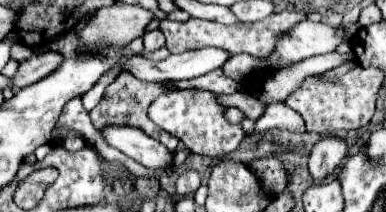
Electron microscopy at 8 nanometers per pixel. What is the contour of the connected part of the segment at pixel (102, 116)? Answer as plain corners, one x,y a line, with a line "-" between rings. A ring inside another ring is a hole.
122,72
104,92
104,98
100,100
100,104
92,110
92,122
96,128
102,128
106,124
128,124
128,126
136,126
146,130
148,136
160,140
166,148
174,150
178,146
178,138
172,138
168,132
164,132
162,128
156,128
156,124
152,124
152,120
148,118
148,108
150,104
160,96
160,94
168,94
174,92
174,88
168,88
162,82
142,82
136,80
136,76
132,76
130,72

